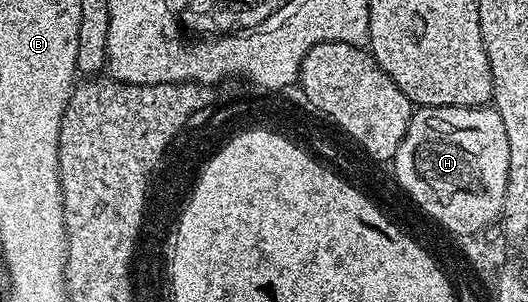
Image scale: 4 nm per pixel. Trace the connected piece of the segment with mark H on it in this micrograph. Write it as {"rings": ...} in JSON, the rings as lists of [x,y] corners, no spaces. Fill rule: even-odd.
{"rings":[[[486,105],[419,106],[418,109],[420,115],[414,119],[408,131],[408,141],[398,153],[398,175],[408,191],[424,205],[424,209],[428,209],[444,225],[456,231],[472,231],[506,205],[506,187],[512,170],[509,167],[510,147],[502,117],[494,108]]]}

